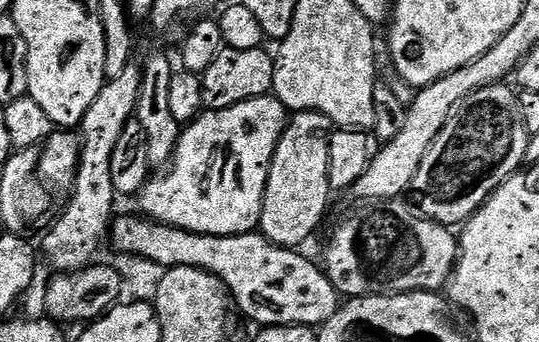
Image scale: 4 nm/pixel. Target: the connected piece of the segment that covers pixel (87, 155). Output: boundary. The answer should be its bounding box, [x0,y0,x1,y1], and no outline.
[42,61,143,273]

